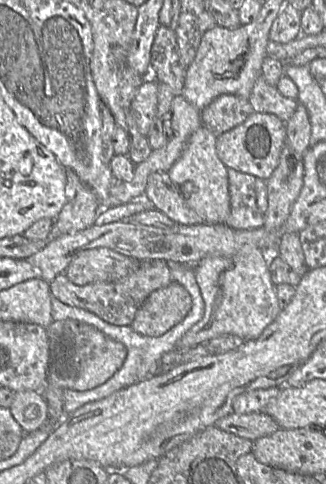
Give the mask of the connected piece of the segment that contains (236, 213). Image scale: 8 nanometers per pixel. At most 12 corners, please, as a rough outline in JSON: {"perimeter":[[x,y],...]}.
{"perimeter":[[228,172],[233,229],[263,227],[256,203],[256,177]]}

